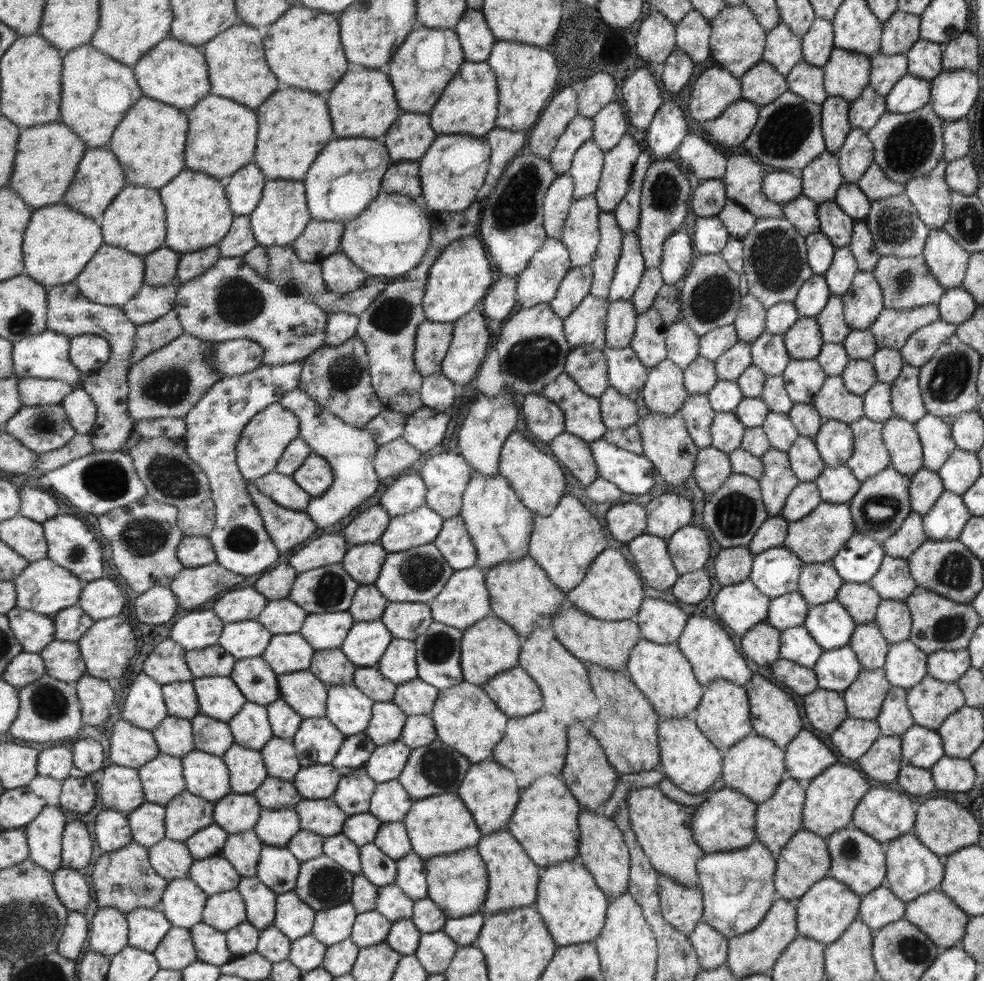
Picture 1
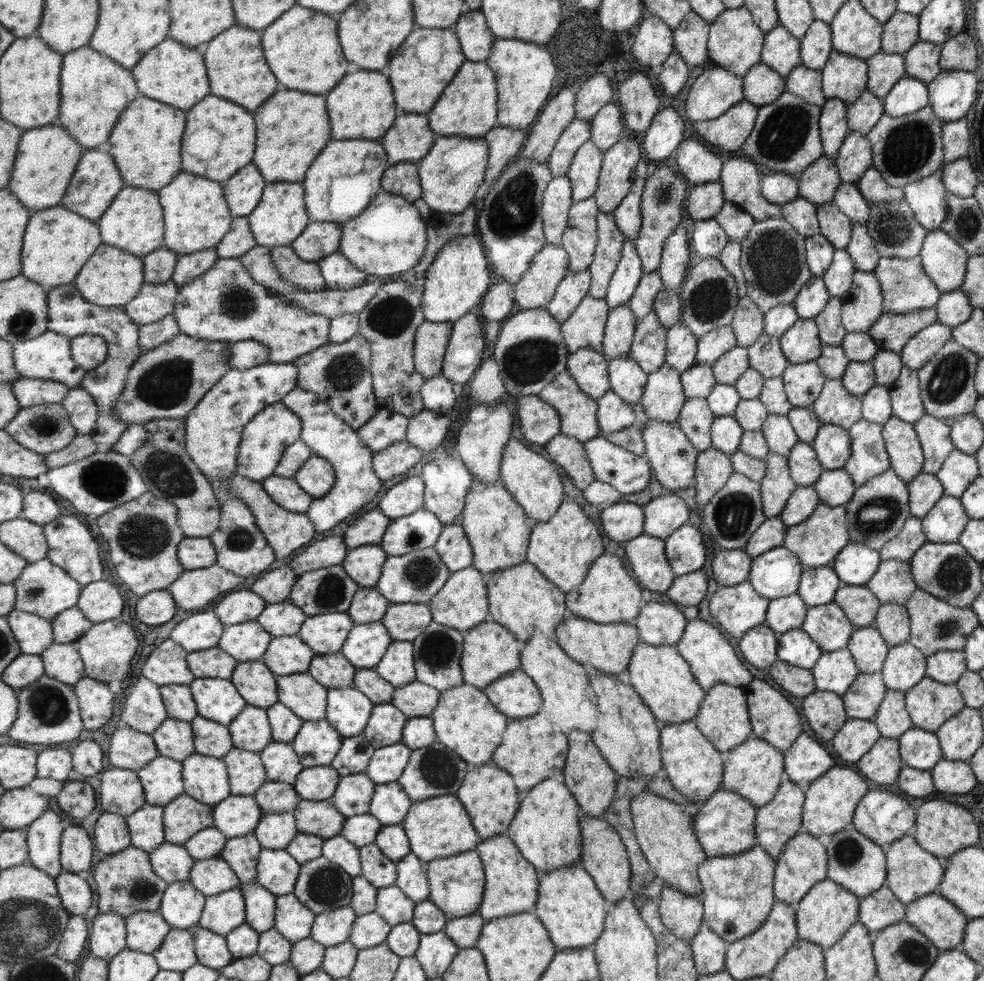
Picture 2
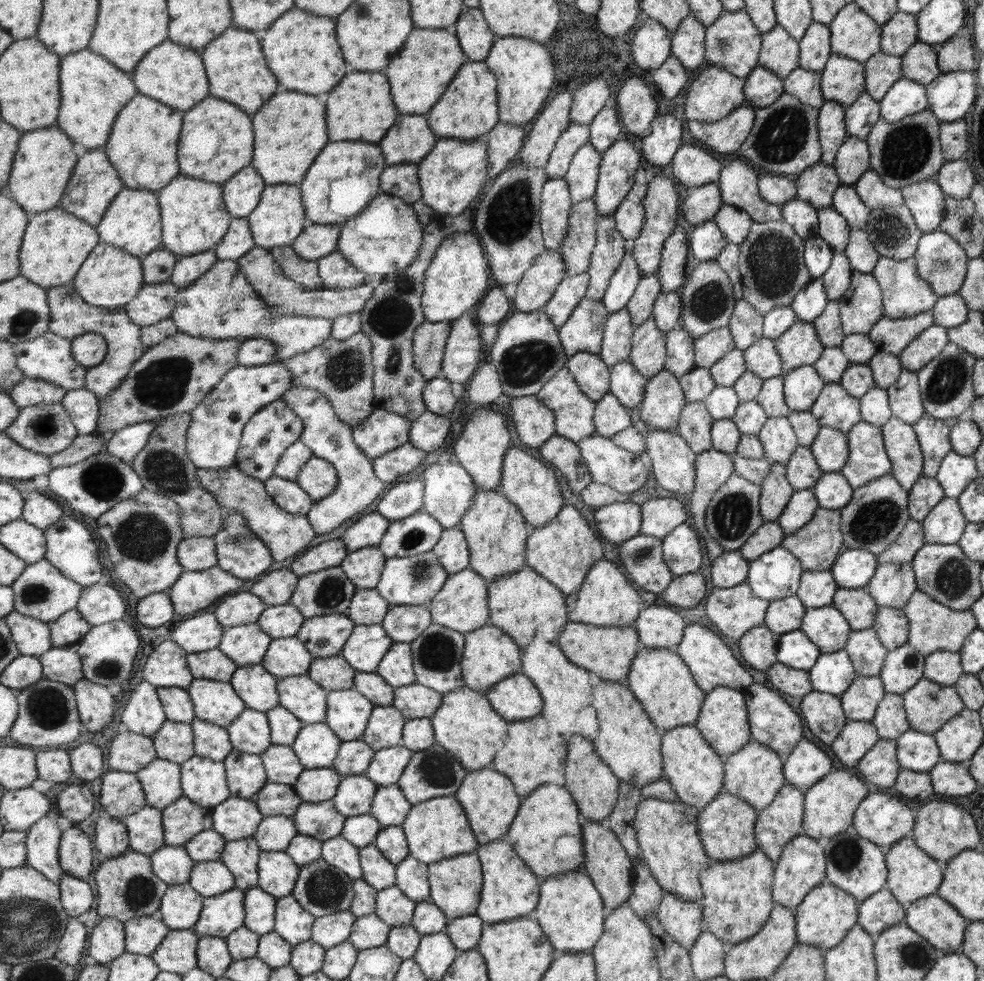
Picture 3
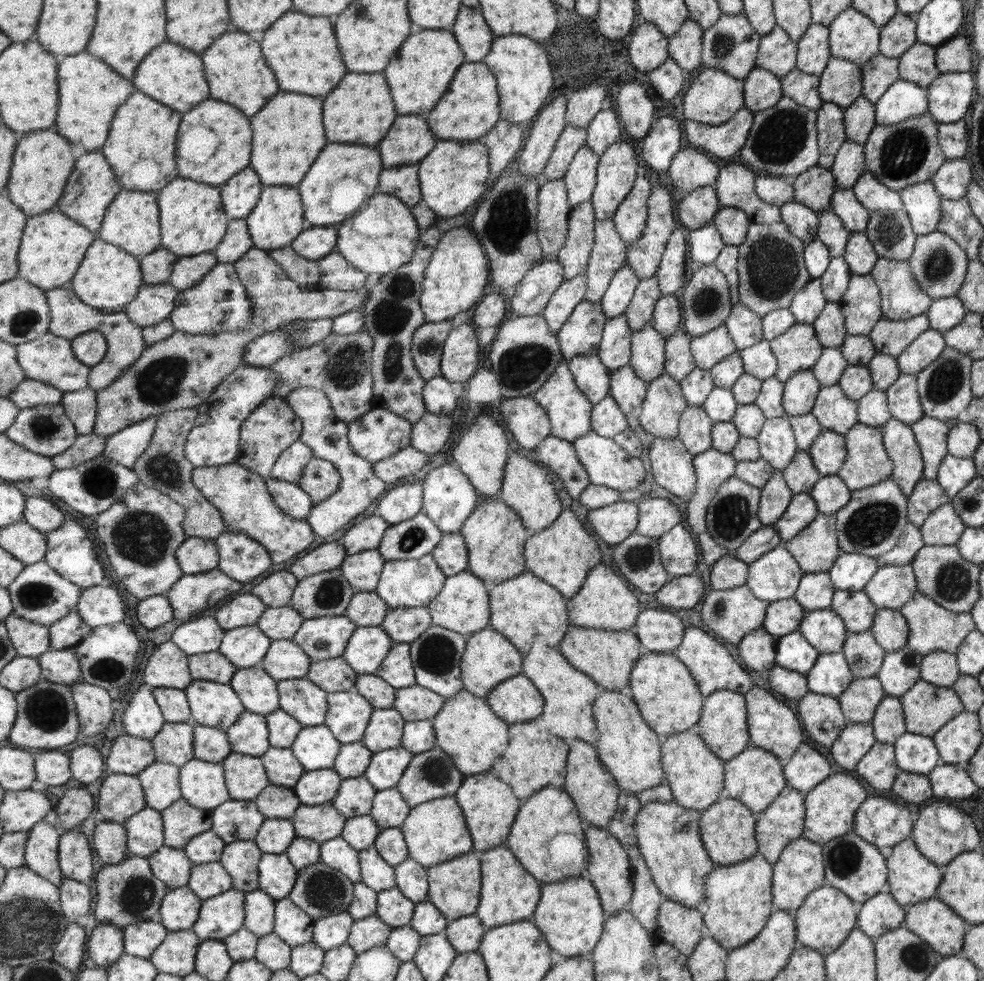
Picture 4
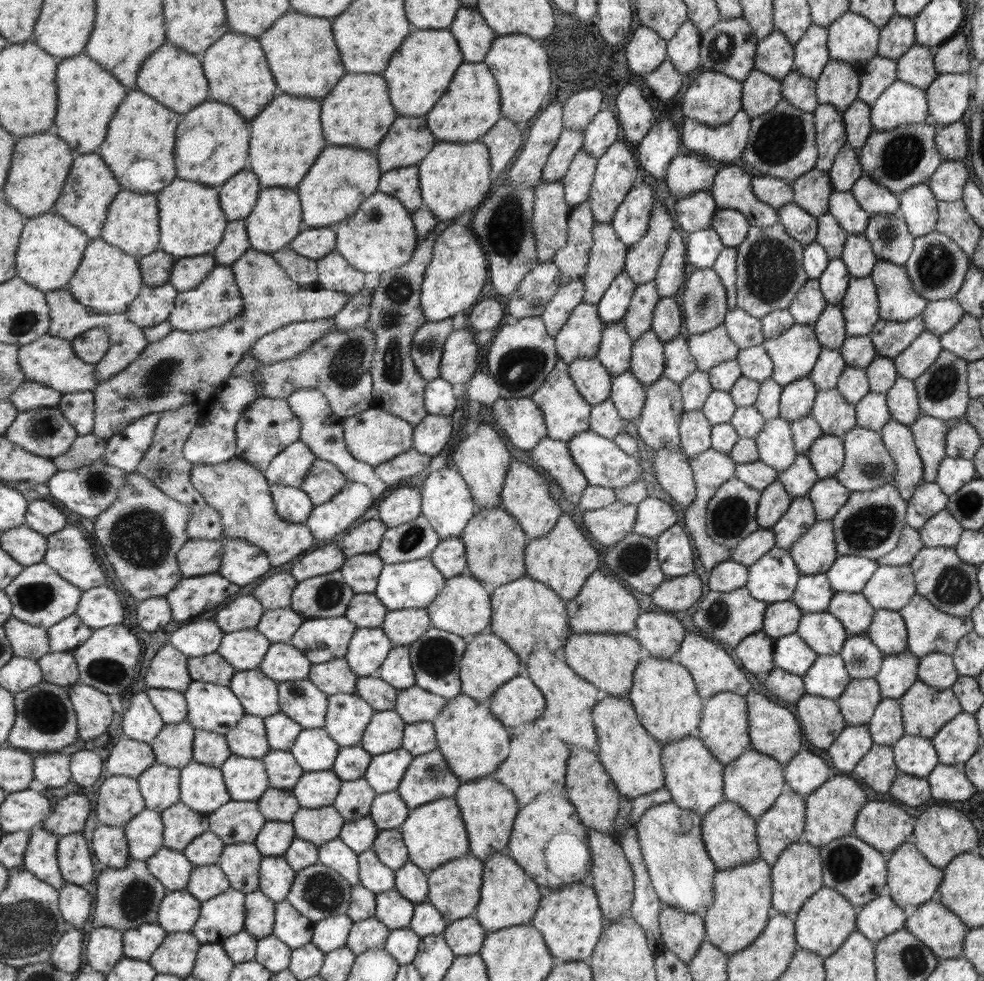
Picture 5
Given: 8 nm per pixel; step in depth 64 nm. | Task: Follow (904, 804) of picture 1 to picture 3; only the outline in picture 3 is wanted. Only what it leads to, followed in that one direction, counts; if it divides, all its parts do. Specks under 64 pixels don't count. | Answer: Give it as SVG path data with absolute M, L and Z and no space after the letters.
M867 793L852 816L857 836L873 842L882 849L910 835L915 812L887 793Z

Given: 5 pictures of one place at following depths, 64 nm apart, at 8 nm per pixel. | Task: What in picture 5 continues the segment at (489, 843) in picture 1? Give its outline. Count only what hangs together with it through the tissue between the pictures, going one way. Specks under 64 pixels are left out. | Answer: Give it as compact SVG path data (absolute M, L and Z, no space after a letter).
M500 850L484 861L484 885L475 916L488 931L532 924L532 920L540 909L543 893L544 889L520 863L509 855L509 851Z

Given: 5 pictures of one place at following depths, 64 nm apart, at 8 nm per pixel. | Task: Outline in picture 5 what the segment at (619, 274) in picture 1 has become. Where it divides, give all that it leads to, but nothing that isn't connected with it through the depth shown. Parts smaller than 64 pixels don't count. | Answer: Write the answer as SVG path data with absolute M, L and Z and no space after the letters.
M626 270L616 278L598 304L600 317L606 326L624 320L637 288L637 283L633 282Z

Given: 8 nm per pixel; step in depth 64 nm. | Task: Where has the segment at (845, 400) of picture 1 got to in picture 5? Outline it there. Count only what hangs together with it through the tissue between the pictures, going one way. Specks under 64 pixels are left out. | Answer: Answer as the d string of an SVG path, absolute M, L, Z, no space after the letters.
M836 387L817 390L809 415L822 434L842 437L856 426L854 405L845 402Z

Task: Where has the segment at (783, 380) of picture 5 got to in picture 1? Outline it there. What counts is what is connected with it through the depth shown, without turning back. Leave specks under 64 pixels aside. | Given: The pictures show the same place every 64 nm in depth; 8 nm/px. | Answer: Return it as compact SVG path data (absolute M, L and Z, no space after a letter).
M799 317L783 334L788 357L795 360L815 358L820 351L821 335L814 317Z

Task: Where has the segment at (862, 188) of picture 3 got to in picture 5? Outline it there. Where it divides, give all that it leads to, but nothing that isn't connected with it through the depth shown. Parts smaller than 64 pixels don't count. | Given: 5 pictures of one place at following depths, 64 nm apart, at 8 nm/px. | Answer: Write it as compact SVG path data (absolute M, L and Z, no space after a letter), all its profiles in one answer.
M861 175L850 188L850 193L857 201L859 208L869 214L897 213L898 200L895 193L884 186Z

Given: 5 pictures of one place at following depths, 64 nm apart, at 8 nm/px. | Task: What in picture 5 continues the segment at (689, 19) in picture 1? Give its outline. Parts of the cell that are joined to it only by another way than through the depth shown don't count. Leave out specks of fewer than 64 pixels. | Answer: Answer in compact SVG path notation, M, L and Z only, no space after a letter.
M690 21L681 26L677 35L668 42L668 57L675 69L687 76L700 62L699 31Z

